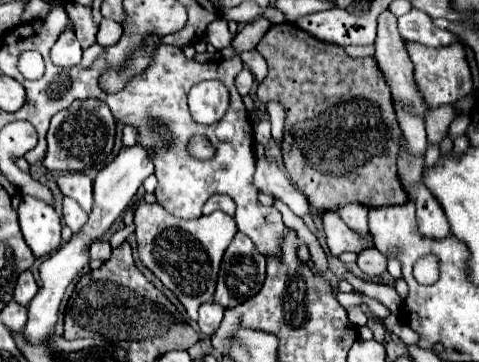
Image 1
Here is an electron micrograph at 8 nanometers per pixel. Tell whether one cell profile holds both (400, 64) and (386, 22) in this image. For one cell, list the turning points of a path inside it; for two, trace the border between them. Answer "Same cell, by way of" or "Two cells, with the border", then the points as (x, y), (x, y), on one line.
Same cell, by way of (393, 31)

